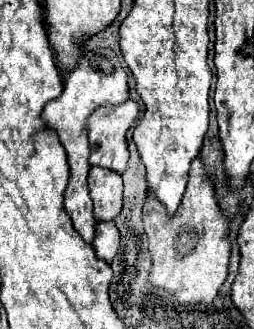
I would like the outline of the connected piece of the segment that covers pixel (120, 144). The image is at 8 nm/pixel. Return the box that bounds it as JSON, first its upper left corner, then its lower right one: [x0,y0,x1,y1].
[86,99,138,173]

